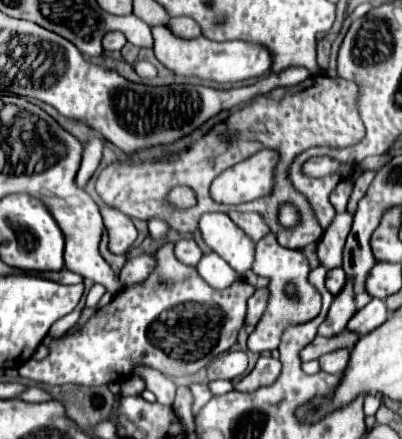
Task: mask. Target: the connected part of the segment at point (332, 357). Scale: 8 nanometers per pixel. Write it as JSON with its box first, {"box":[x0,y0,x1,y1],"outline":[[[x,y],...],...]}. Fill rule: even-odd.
{"box":[318,350,350,374],"outline":[[[336,350],[334,354],[324,354],[318,362],[320,370],[328,374],[342,374],[350,362],[350,350]]]}

